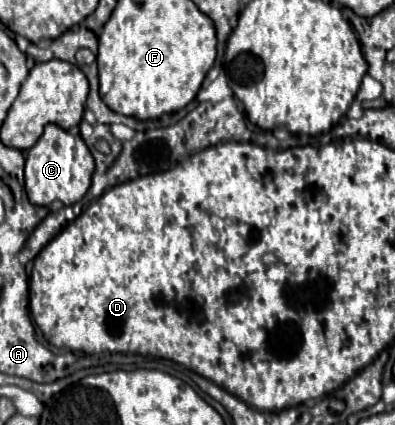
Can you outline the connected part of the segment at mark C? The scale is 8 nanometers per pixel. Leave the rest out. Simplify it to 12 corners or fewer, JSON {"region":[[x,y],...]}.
{"region":[[48,125],[28,149],[32,205],[74,205],[94,159],[82,137]]}

